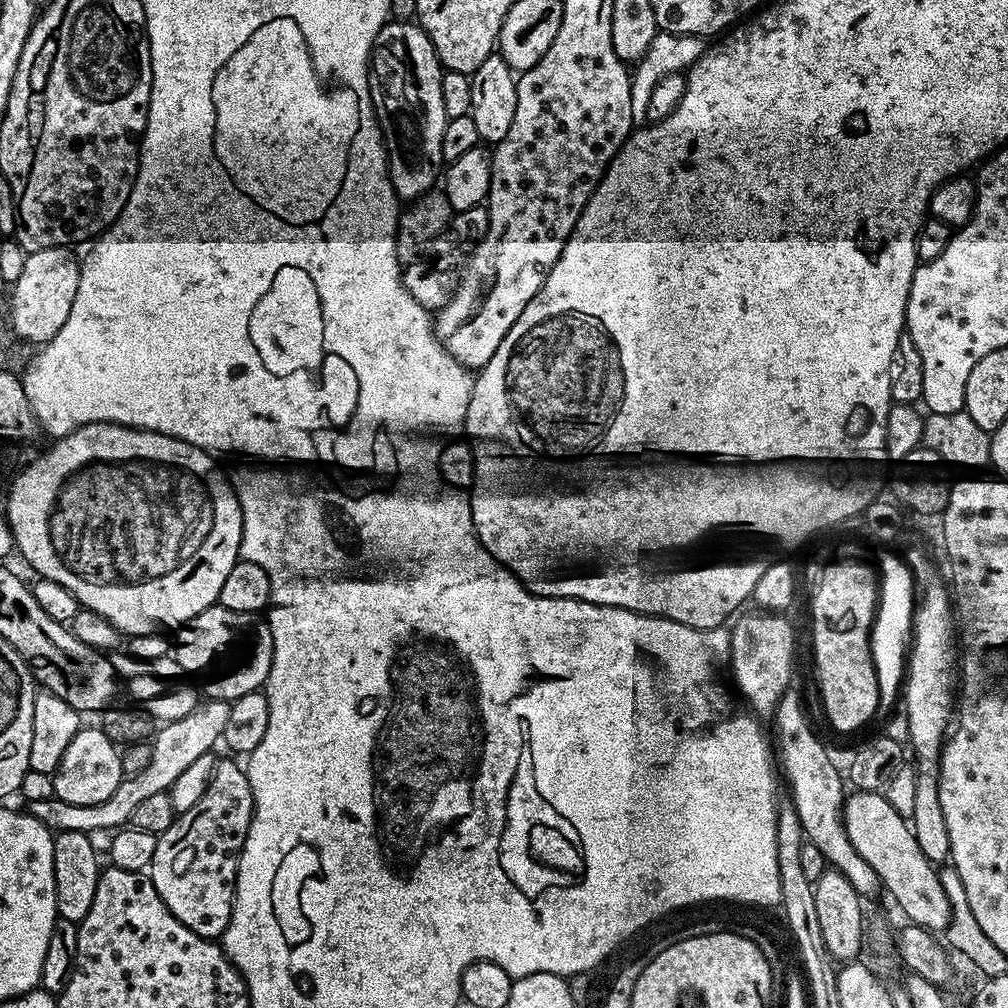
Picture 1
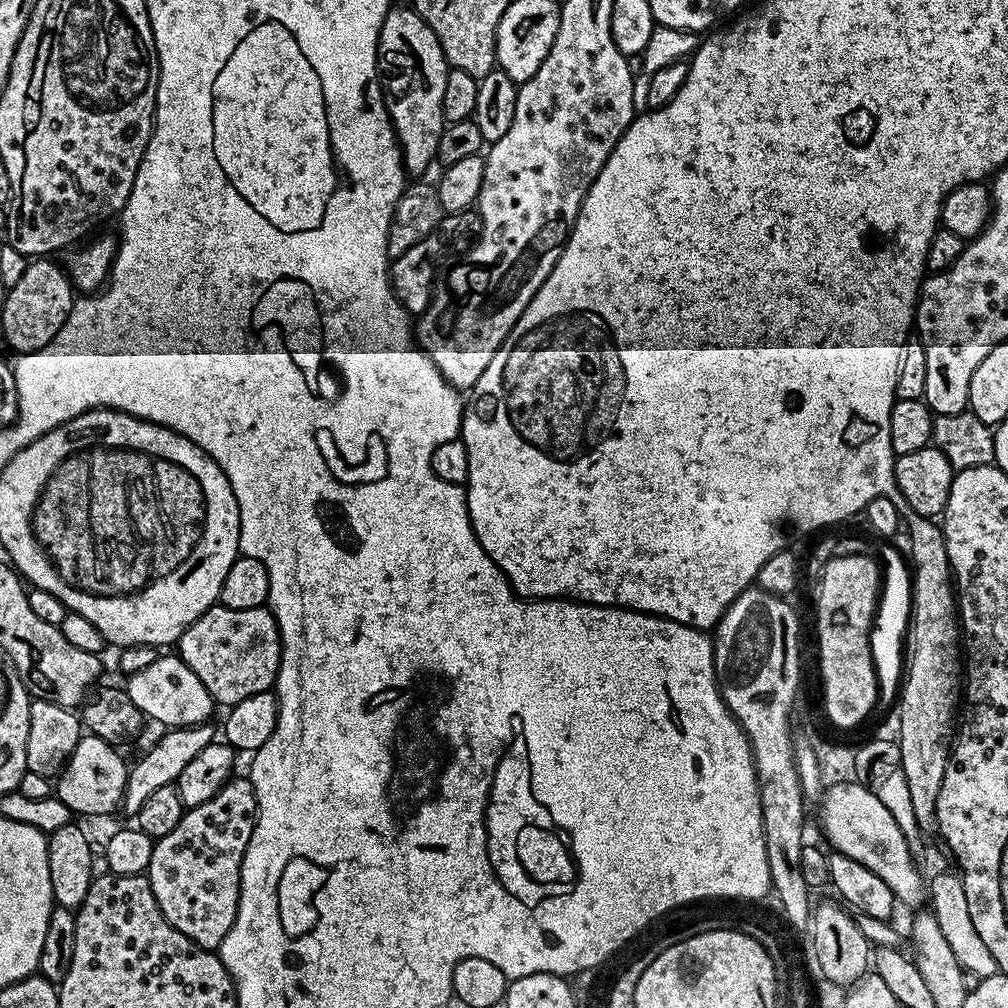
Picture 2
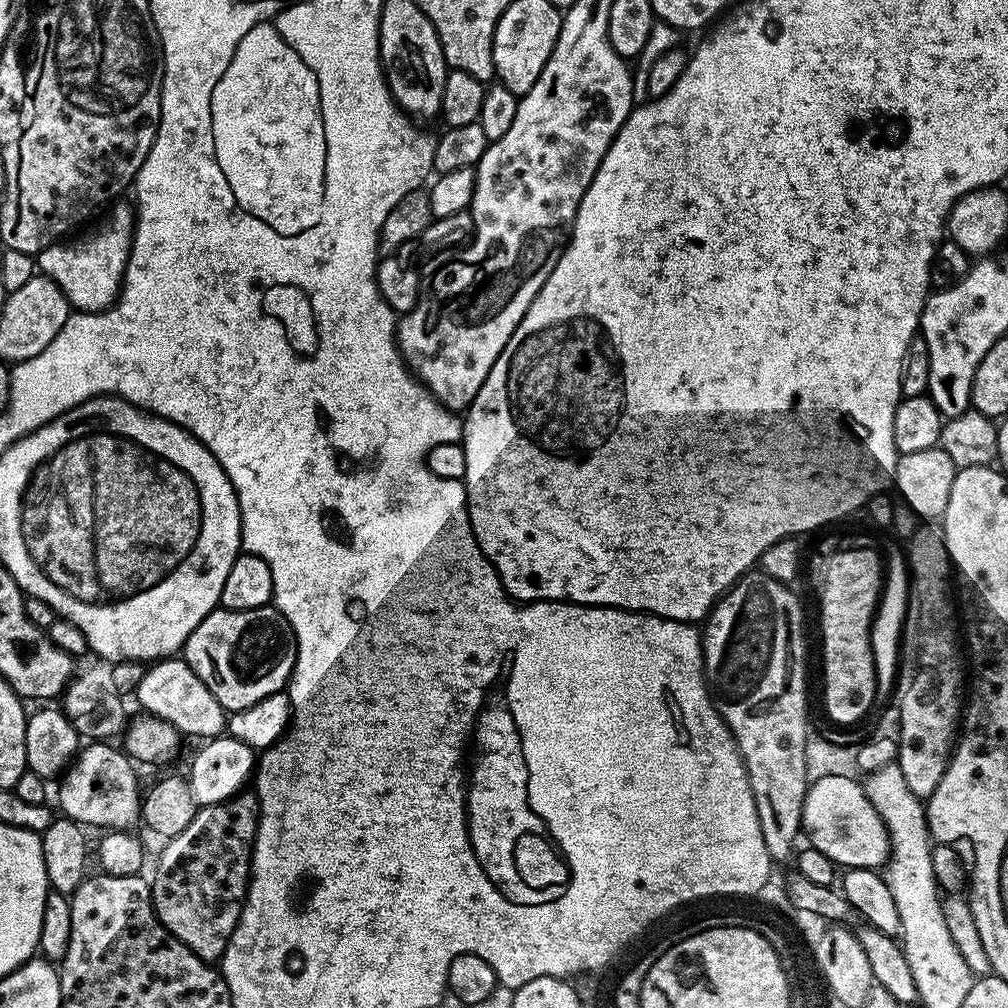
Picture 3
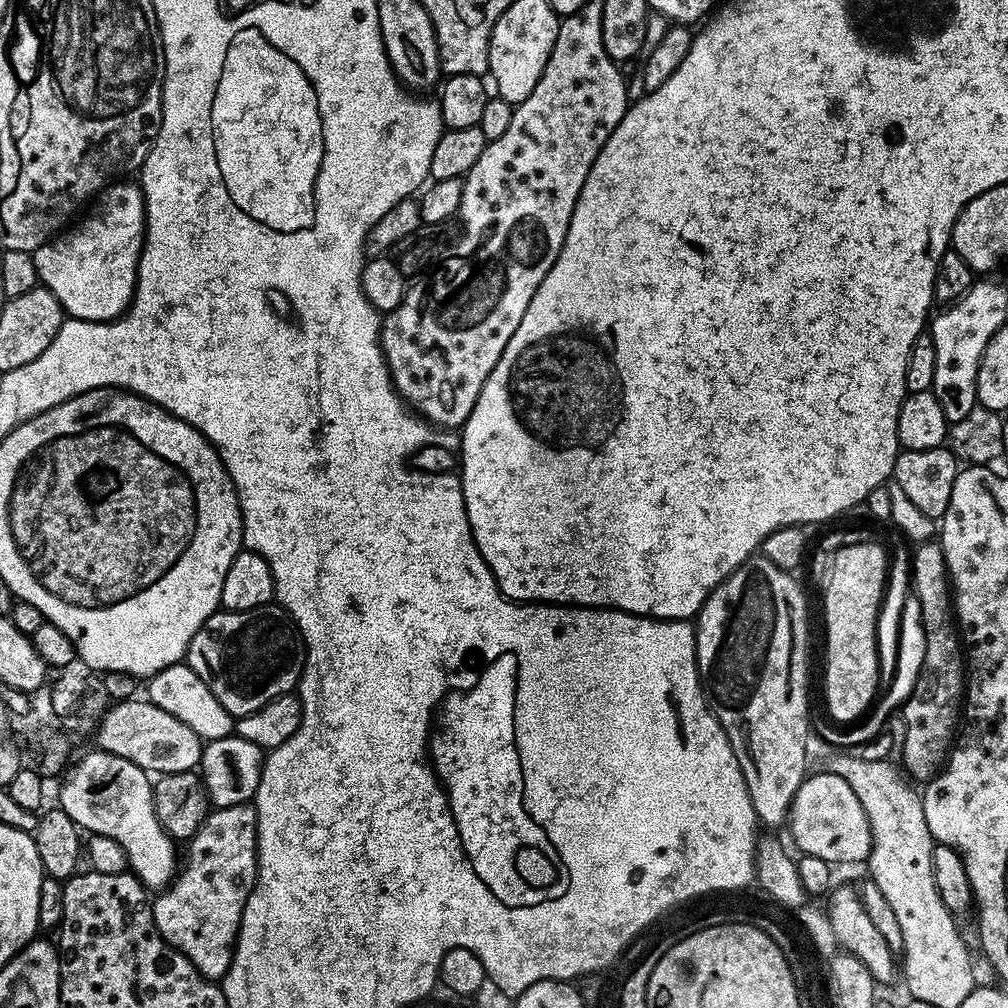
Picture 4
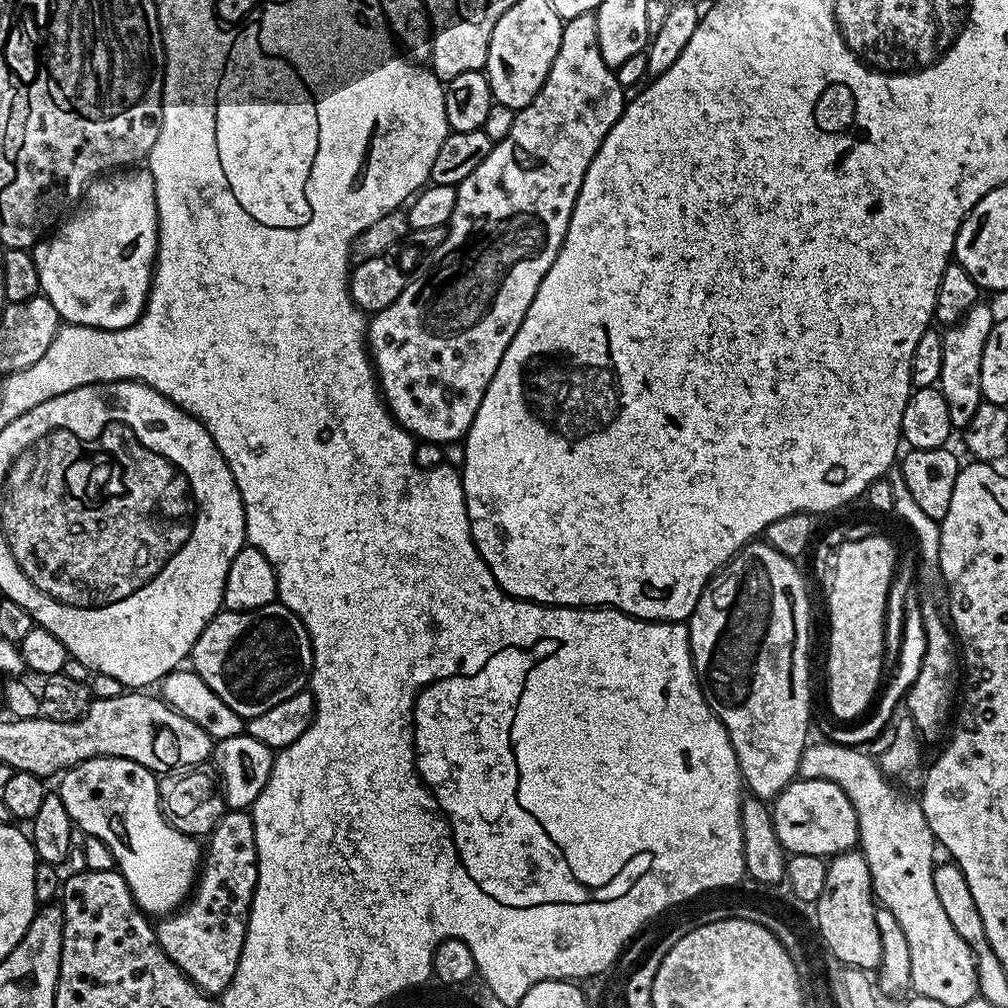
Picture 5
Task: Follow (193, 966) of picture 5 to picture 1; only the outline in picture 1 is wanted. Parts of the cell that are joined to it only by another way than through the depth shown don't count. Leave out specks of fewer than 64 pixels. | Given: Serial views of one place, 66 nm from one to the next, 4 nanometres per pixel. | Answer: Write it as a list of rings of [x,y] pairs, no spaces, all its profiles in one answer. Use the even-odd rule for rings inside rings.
[[[220,758],[216,761],[216,773],[206,786],[202,798],[198,798],[198,802],[194,802],[190,810],[179,813],[170,830],[159,833],[150,869],[152,885],[154,890],[158,890],[162,902],[166,902],[170,914],[174,914],[174,918],[178,918],[182,926],[194,930],[194,934],[220,938],[228,929],[232,917],[232,904],[236,900],[236,875],[240,864],[240,851],[244,849],[246,834],[252,824],[255,809],[256,803],[247,771],[241,765],[239,768],[232,760]]]

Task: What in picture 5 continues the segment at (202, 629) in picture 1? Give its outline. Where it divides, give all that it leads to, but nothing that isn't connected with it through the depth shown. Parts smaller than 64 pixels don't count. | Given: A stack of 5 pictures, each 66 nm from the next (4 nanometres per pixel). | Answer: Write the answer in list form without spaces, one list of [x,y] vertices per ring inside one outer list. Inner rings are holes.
[[[279,602],[253,612],[221,610],[194,642],[190,668],[235,714],[251,718],[309,687],[312,639],[304,623]]]

